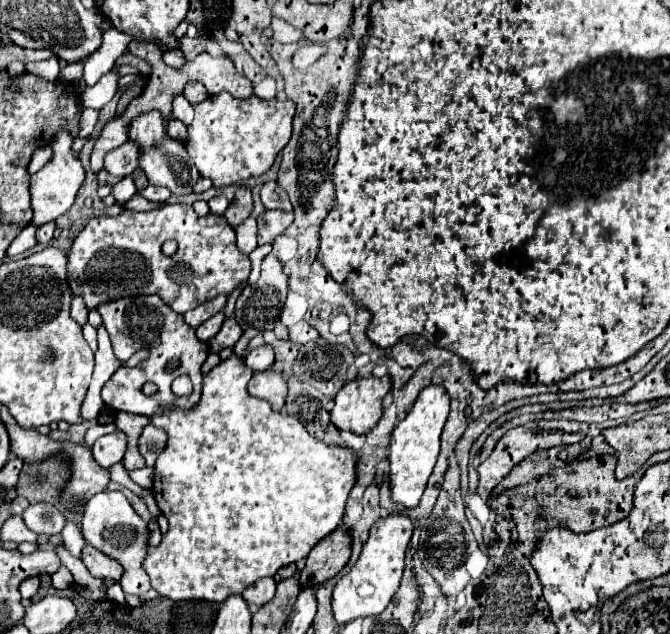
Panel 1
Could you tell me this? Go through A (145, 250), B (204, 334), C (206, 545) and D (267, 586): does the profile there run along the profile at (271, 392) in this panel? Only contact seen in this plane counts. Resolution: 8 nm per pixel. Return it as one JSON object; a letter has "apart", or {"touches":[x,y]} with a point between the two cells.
{"A":"apart","B":"apart","C":{"touches":[260,398]},"D":"apart"}

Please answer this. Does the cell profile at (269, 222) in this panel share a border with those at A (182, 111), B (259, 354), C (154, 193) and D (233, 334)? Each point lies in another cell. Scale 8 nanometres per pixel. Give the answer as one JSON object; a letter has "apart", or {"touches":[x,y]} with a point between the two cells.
{"A":"apart","B":"apart","C":"apart","D":"apart"}

